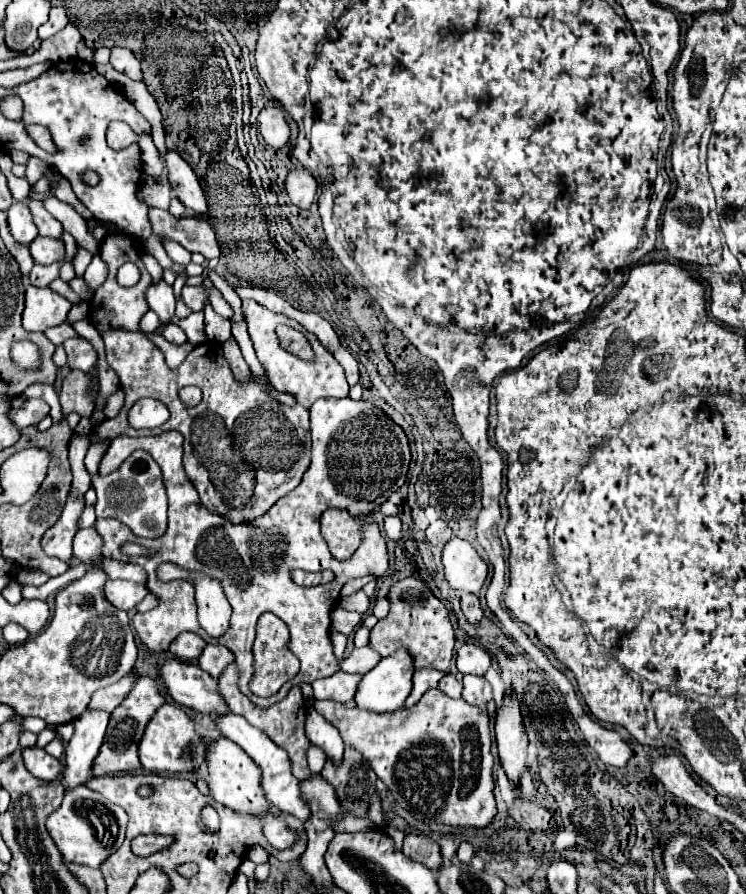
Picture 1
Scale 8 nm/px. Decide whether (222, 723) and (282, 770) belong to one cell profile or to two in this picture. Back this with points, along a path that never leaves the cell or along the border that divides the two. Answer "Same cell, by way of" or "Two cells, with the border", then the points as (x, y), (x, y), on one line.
Same cell, by way of (252, 743)

